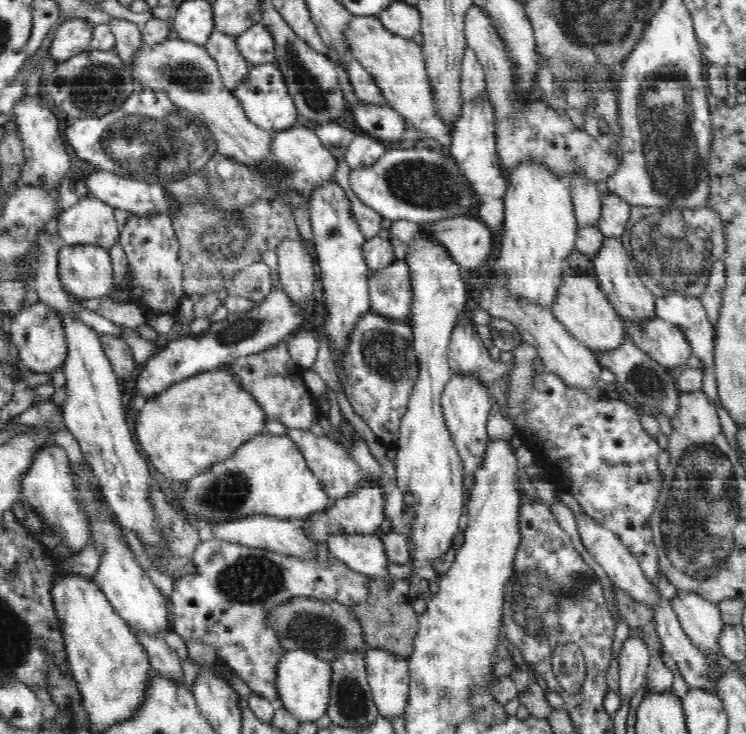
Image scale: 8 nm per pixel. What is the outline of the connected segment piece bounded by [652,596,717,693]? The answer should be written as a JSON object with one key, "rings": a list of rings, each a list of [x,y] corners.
{"rings":[[[660,596],[660,604],[652,608],[656,630],[666,654],[677,664],[679,672],[689,687],[716,693],[716,680],[708,677],[709,661],[690,644],[671,602]]]}

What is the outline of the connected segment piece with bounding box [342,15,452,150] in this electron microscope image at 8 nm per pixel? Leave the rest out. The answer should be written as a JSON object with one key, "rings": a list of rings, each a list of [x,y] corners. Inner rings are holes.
{"rings":[[[379,15],[353,16],[342,31],[342,36],[349,54],[367,70],[380,88],[385,106],[399,113],[416,130],[428,134],[433,141],[440,141],[441,146],[450,150],[452,138],[446,133],[446,126],[442,125],[437,115],[437,105],[429,86],[428,73],[425,72],[421,46],[413,40],[392,34],[384,27]]]}

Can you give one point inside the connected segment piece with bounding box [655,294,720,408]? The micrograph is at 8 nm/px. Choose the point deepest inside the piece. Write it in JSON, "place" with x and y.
{"place":[686,312]}

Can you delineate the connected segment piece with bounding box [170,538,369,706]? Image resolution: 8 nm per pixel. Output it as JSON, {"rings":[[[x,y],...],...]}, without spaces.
{"rings":[[[220,539],[202,541],[196,546],[191,563],[182,566],[178,574],[182,576],[179,585],[174,585],[170,604],[174,609],[174,632],[183,640],[198,640],[212,647],[215,659],[225,662],[229,668],[248,684],[254,693],[267,698],[271,703],[280,703],[276,690],[276,667],[281,655],[286,651],[277,641],[277,634],[266,625],[265,616],[273,607],[287,603],[290,598],[308,597],[319,601],[333,600],[344,607],[365,603],[369,595],[369,577],[354,572],[340,559],[331,556],[330,568],[318,568],[309,561],[297,560],[297,557],[286,557],[272,550],[250,548],[238,543]]]}

